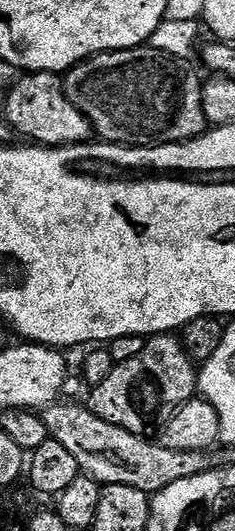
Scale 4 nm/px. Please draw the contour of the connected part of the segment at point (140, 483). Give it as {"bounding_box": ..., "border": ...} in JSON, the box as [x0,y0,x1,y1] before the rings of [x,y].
{"bounding_box":[41,402,213,494],"border":[[[62,402],[41,412],[41,424],[46,435],[76,459],[76,465],[84,477],[87,475],[89,479],[96,480],[99,486],[116,484],[154,494],[165,490],[165,486],[173,486],[173,482],[212,471],[213,464],[206,451],[174,452],[162,446],[150,448],[143,441],[145,439],[111,424],[95,422],[92,428],[87,428],[87,418],[88,413],[83,408],[81,410],[75,404]]]}

